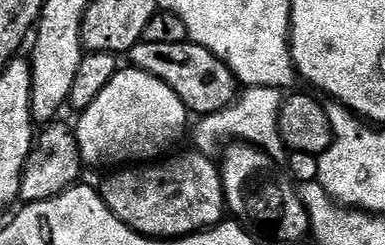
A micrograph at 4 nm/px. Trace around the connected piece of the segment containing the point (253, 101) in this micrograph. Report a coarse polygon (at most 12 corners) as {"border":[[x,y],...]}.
{"border":[[273,87],[244,88],[235,102],[194,122],[194,148],[224,143],[278,155],[279,108]]}

